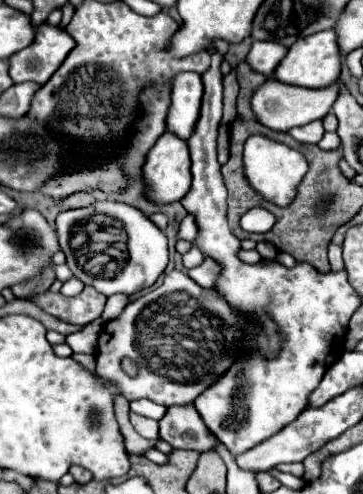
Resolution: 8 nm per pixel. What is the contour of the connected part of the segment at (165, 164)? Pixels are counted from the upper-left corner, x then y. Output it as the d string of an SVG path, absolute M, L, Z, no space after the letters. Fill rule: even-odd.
M164 132L146 156L146 164L142 166L142 184L146 188L146 198L154 204L170 204L180 200L190 188L190 154L186 142L170 132Z

